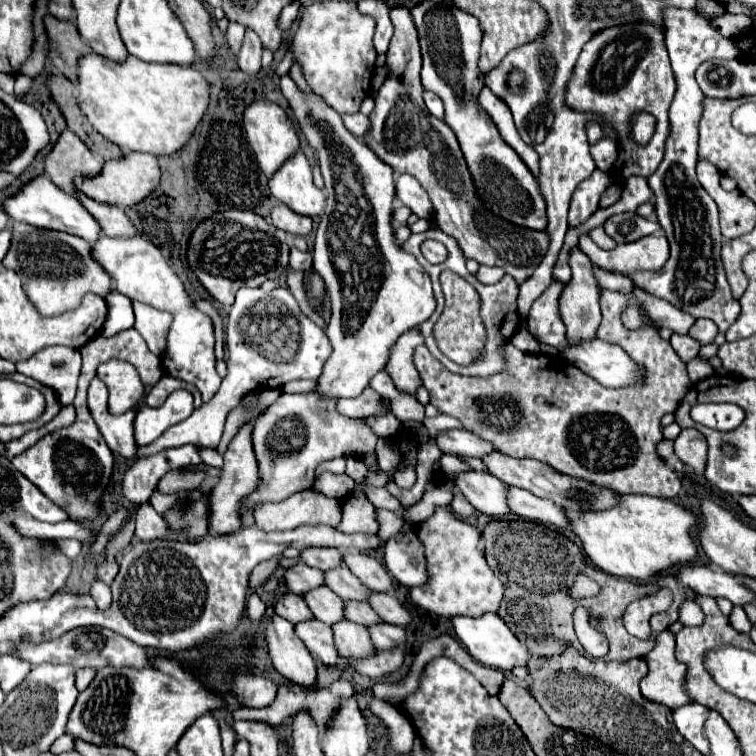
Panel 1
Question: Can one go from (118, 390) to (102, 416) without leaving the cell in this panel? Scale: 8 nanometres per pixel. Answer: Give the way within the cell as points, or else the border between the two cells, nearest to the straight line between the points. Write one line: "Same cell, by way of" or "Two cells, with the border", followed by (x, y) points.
Two cells, with the border (99, 378), (105, 384), (106, 390), (108, 390), (108, 408), (113, 415), (122, 415), (123, 413), (126, 413), (129, 409), (136, 407)

